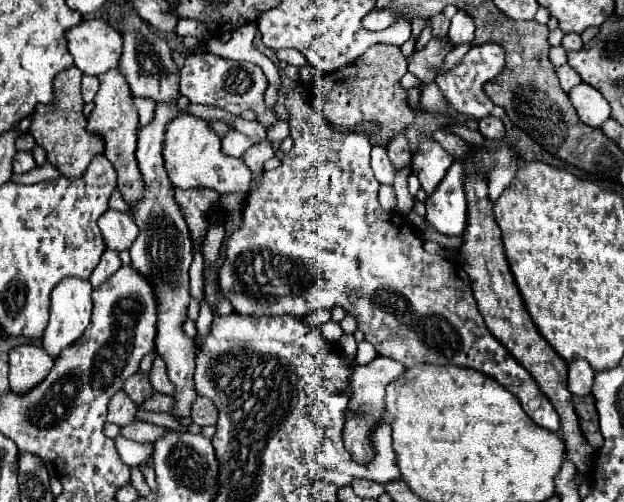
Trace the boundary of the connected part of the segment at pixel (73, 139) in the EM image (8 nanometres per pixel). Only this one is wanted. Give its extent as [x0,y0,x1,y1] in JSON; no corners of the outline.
[29,66,103,178]

